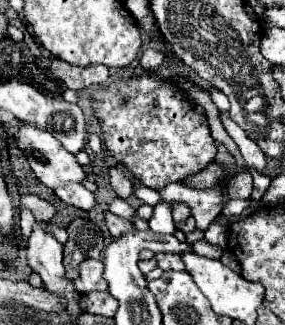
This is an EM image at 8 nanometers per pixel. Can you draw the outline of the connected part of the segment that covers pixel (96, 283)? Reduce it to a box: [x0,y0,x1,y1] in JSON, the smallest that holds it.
[76,260,108,294]

